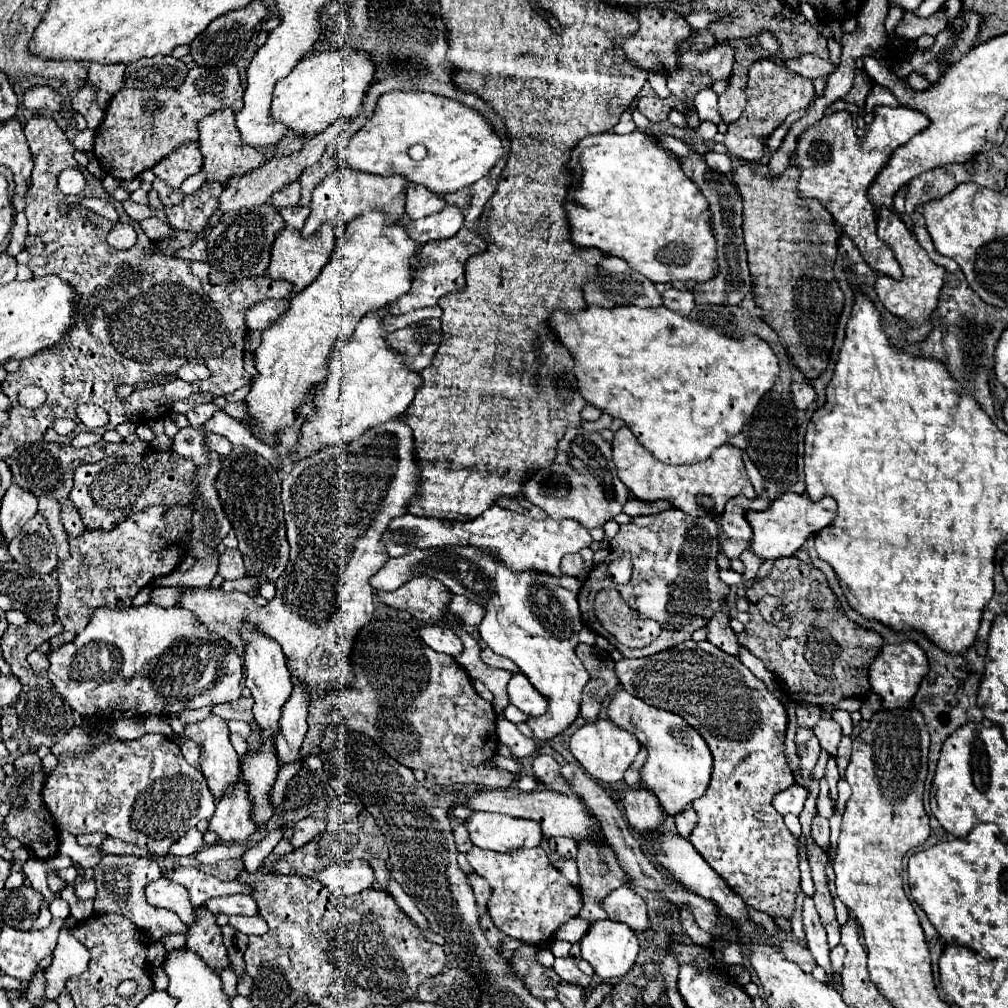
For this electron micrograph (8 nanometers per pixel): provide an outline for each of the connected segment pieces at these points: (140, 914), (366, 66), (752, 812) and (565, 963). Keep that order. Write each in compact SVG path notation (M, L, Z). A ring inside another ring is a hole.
M105 855L103 861L95 867L95 913L117 913L131 919L139 929L149 931L155 939L163 933L185 933L185 923L169 909L159 909L147 903L145 885L161 877L161 867L155 859L147 857L127 857L127 855Z
M337 49L313 53L303 57L293 71L275 85L273 91L273 117L285 123L295 133L317 135L327 129L337 119L355 119L363 113L365 95L375 77L373 59L355 49Z
M685 641L679 643L679 647L651 657L621 659L615 663L615 669L621 685L631 695L643 699L647 705L667 709L683 717L705 739L713 753L711 783L705 795L693 801L693 809L699 815L697 827L689 835L693 847L747 905L771 917L789 919L799 891L799 851L797 839L789 833L783 817L771 805L777 793L795 783L785 755L785 733L789 725L785 705L735 655L727 655L709 641Z
M565 957L565 959L555 959L553 969L555 969L557 975L563 977L565 981L577 983L577 985L581 985L581 987L585 987L585 989L593 983L593 979L587 977L585 973L581 973L579 967L577 967L577 963L575 963L573 959L569 959L569 957Z

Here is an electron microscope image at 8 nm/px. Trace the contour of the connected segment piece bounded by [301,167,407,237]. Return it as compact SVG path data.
M339 167L333 173L329 173L327 177L321 179L321 183L313 189L313 199L311 199L311 215L305 221L305 227L301 229L303 237L313 235L323 223L331 221L335 223L339 229L343 229L351 219L359 217L361 213L373 209L373 207L381 207L387 213L393 215L393 219L401 217L403 209L405 209L405 187L407 187L407 179L403 175L389 175L389 177L381 177L381 175L369 175L365 171L353 171L349 167Z

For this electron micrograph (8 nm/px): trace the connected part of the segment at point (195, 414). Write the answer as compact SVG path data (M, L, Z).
M203 403L203 405L197 405L195 409L191 409L191 411L187 413L187 419L189 419L189 423L191 423L193 427L199 427L199 425L203 425L207 419L213 417L215 409L217 409L215 403Z

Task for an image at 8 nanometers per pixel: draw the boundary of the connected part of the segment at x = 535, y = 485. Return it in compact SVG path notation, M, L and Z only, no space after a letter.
M571 427L557 445L557 457L551 467L537 471L523 481L523 495L541 507L553 519L577 519L583 527L593 529L621 513L629 497L629 489L621 483L617 467L613 467L613 447L597 431Z

